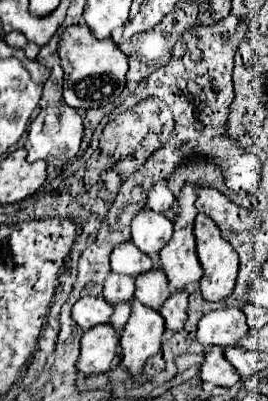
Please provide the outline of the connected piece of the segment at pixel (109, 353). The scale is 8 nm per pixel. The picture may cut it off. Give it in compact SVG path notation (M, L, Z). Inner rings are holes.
M110 322L98 324L90 330L86 330L82 336L78 374L108 372L108 368L116 356L118 340L120 340L120 334Z

